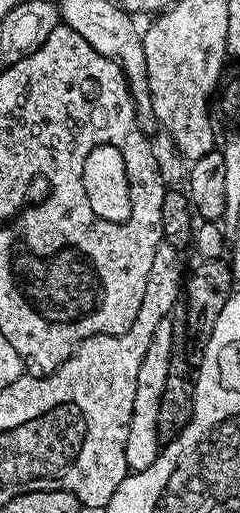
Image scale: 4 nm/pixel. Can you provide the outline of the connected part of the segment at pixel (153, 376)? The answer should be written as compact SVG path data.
M166 319L155 327L155 335L151 335L151 345L147 347L147 355L143 355L143 363L139 363L139 379L135 379L135 407L131 407L131 423L127 431L127 467L138 473L147 471L151 463L160 455L163 442L159 439L159 399L163 395L163 386L167 384L167 367L171 367L173 354L173 322Z

